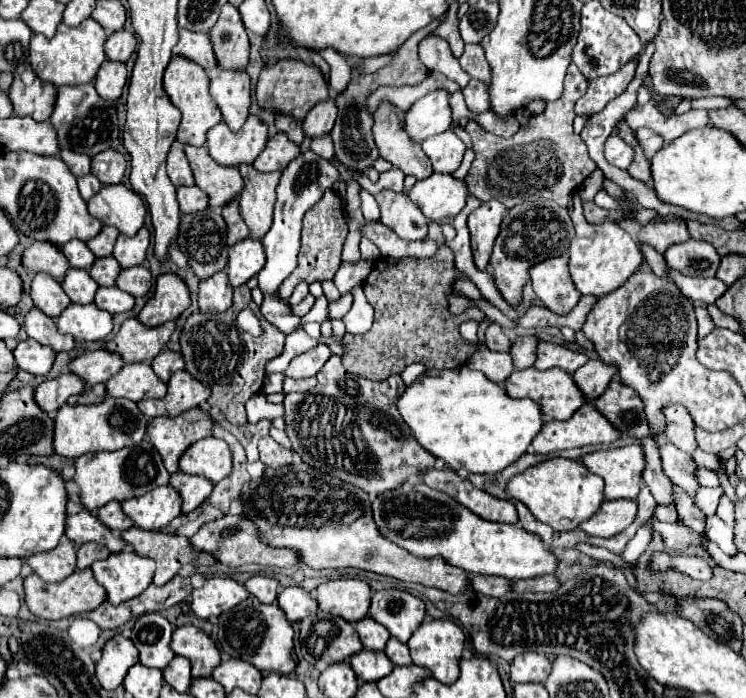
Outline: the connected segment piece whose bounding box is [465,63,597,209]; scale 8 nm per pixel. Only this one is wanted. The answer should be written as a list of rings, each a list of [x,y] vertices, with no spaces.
[[[569,65],[565,77],[565,93],[559,101],[547,103],[545,111],[535,115],[529,127],[519,129],[511,139],[495,137],[483,131],[475,121],[469,121],[465,131],[471,135],[475,159],[465,177],[469,195],[481,203],[489,199],[501,201],[507,209],[523,203],[523,199],[545,197],[561,207],[567,207],[569,193],[577,189],[597,167],[587,155],[587,147],[579,135],[573,135],[573,105],[587,91],[587,81],[577,65]]]

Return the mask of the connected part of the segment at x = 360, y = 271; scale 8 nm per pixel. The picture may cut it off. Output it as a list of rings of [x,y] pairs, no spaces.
[[[363,259],[349,263],[349,261],[341,261],[341,267],[335,275],[335,285],[341,293],[349,293],[355,285],[361,285],[365,281],[365,277],[371,273],[373,263],[367,263]]]

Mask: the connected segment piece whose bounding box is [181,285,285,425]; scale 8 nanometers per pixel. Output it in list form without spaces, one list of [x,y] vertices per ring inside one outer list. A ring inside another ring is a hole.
[[[241,285],[235,289],[235,299],[233,307],[227,309],[225,313],[193,313],[181,331],[181,353],[185,359],[185,371],[191,373],[197,381],[201,381],[205,387],[211,389],[211,397],[207,403],[217,407],[233,425],[247,425],[247,415],[245,415],[245,403],[253,395],[257,395],[263,387],[263,377],[265,377],[265,365],[267,361],[275,359],[281,355],[285,345],[285,335],[275,329],[269,321],[261,317],[257,311],[255,301],[251,299],[251,291],[247,285]],[[241,309],[253,309],[265,329],[265,335],[261,339],[253,339],[249,333],[241,331],[235,325],[235,317]]]

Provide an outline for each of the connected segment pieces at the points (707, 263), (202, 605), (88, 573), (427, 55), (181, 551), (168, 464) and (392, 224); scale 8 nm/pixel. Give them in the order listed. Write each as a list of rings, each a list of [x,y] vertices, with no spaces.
[[[689,239],[685,243],[671,245],[663,257],[669,269],[689,277],[715,277],[719,267],[719,255],[707,241]]]
[[[211,577],[201,589],[191,593],[191,611],[199,619],[209,619],[211,615],[221,615],[249,597],[245,585],[229,577]]]
[[[77,569],[61,583],[45,583],[35,573],[31,573],[25,579],[23,587],[25,587],[25,603],[27,603],[29,611],[33,615],[37,615],[41,619],[49,619],[49,621],[63,619],[63,617],[77,615],[77,613],[85,613],[85,611],[93,611],[105,601],[105,589],[101,589],[101,585],[97,585],[91,569],[83,569],[83,571]]]
[[[429,35],[421,41],[419,57],[429,71],[439,71],[449,79],[457,81],[461,87],[465,87],[471,81],[471,77],[461,69],[459,61],[453,57],[449,43],[439,35]]]
[[[131,527],[119,535],[127,545],[133,547],[141,557],[149,557],[157,563],[157,571],[153,577],[155,585],[165,585],[171,581],[181,565],[213,565],[217,563],[213,555],[205,551],[195,551],[187,537],[167,535],[167,533],[145,533],[143,529]]]
[[[199,407],[183,413],[181,417],[157,417],[147,423],[147,437],[159,451],[163,465],[169,473],[177,473],[177,461],[189,445],[211,435],[213,419]]]
[[[381,191],[375,195],[381,209],[381,223],[405,241],[421,241],[427,237],[427,221],[417,205],[405,201],[405,193]]]

